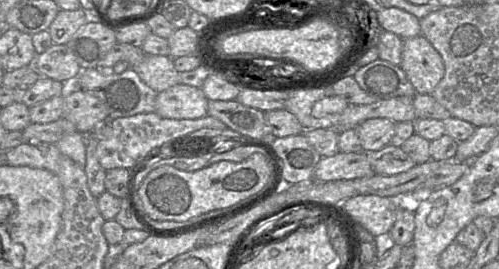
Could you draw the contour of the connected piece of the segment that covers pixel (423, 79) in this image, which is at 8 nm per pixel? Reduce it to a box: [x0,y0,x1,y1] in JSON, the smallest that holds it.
[399,34,445,95]

